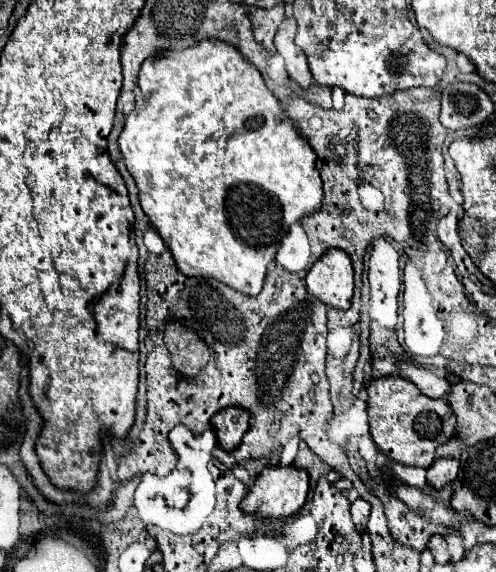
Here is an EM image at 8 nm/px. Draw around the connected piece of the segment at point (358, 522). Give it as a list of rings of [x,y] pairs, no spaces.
[[[358,498],[354,504],[352,504],[352,520],[354,520],[354,526],[360,534],[364,534],[364,524],[370,516],[370,504],[362,498]]]

